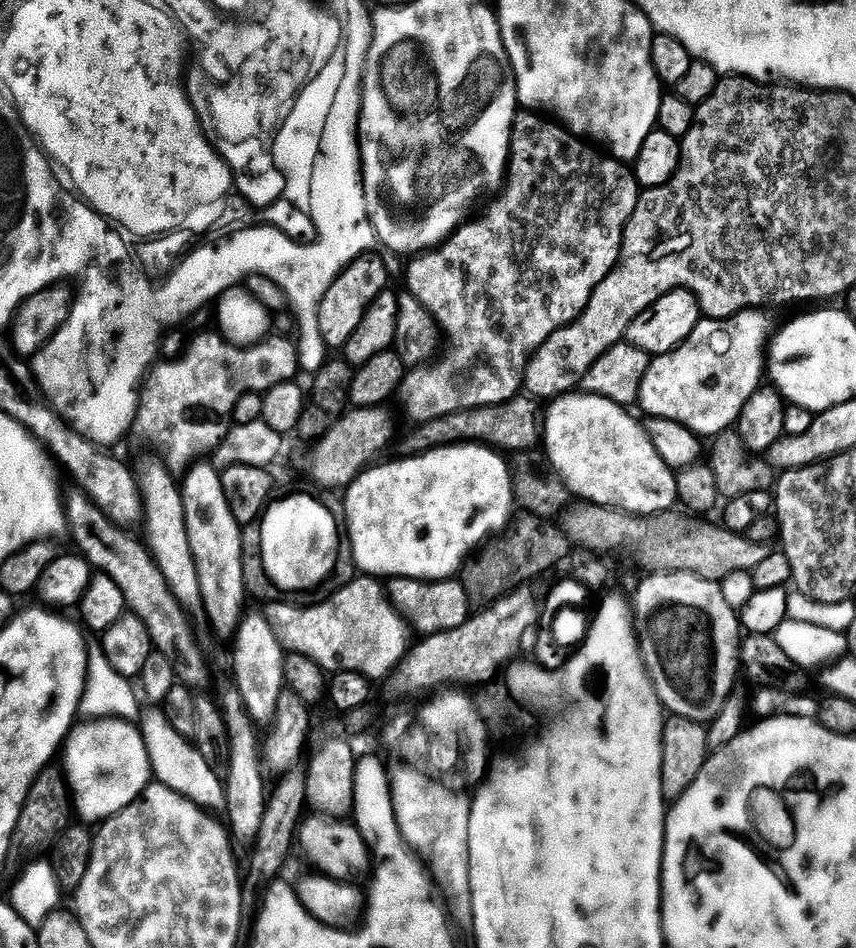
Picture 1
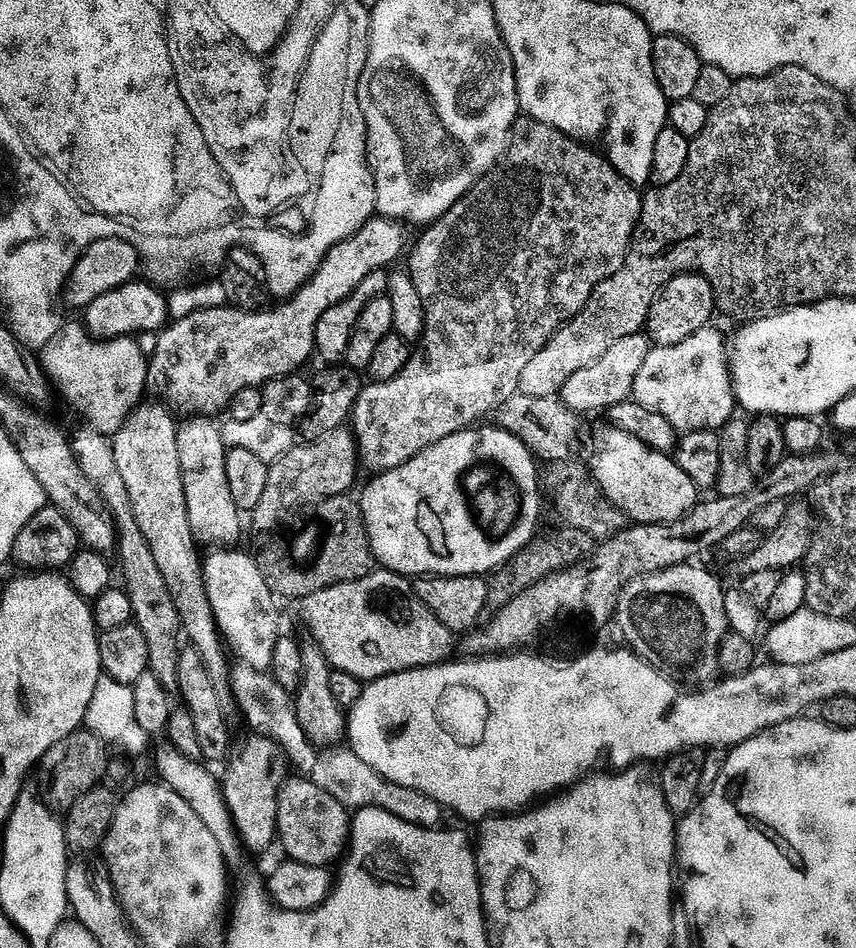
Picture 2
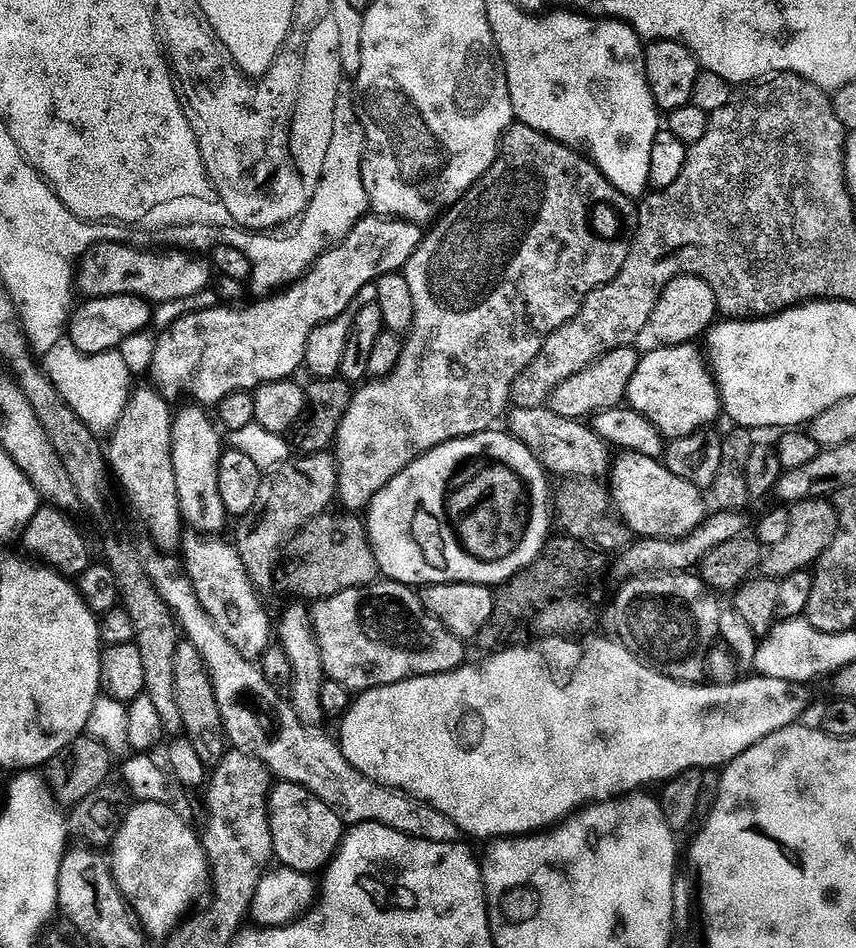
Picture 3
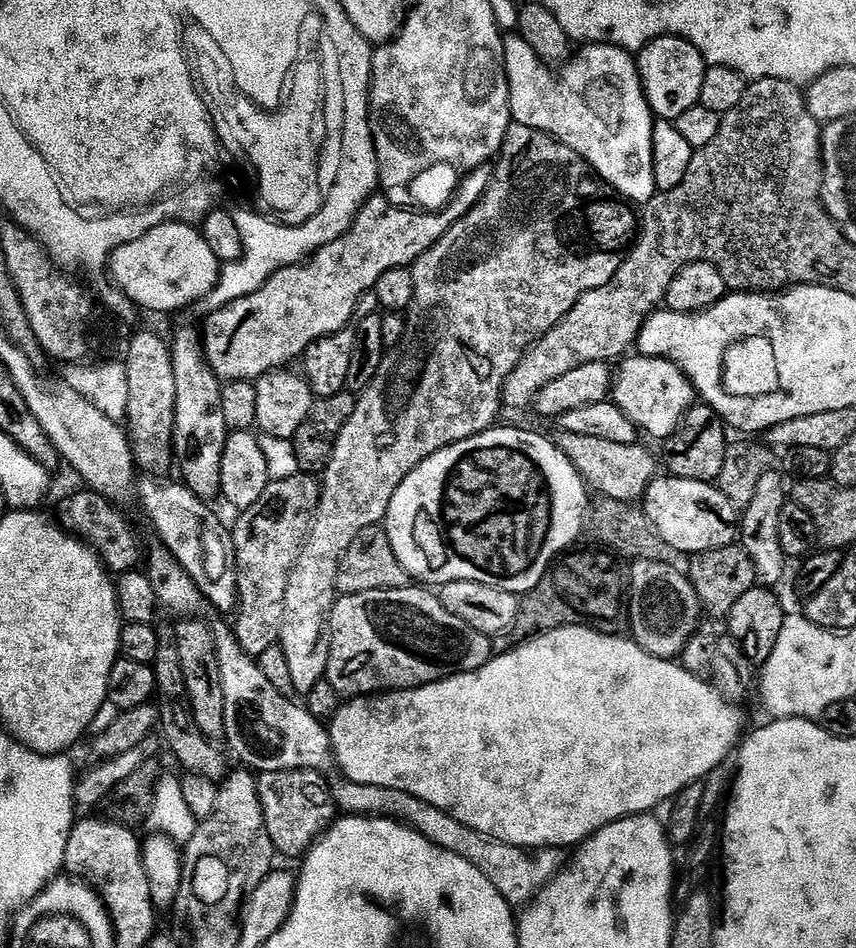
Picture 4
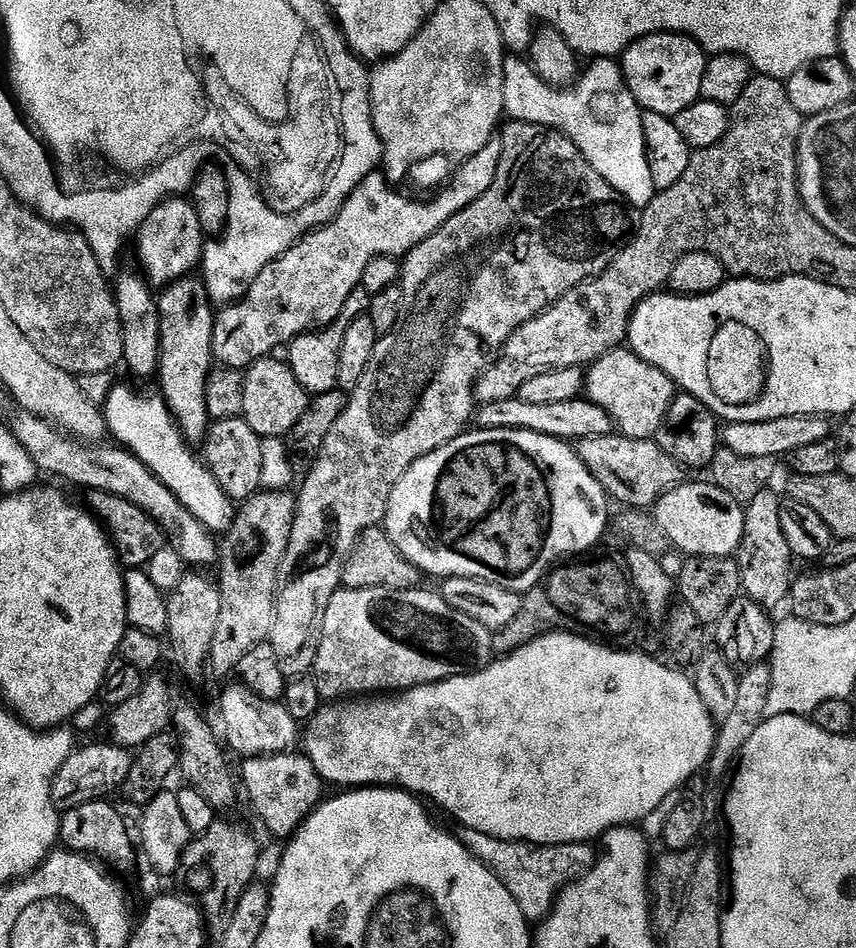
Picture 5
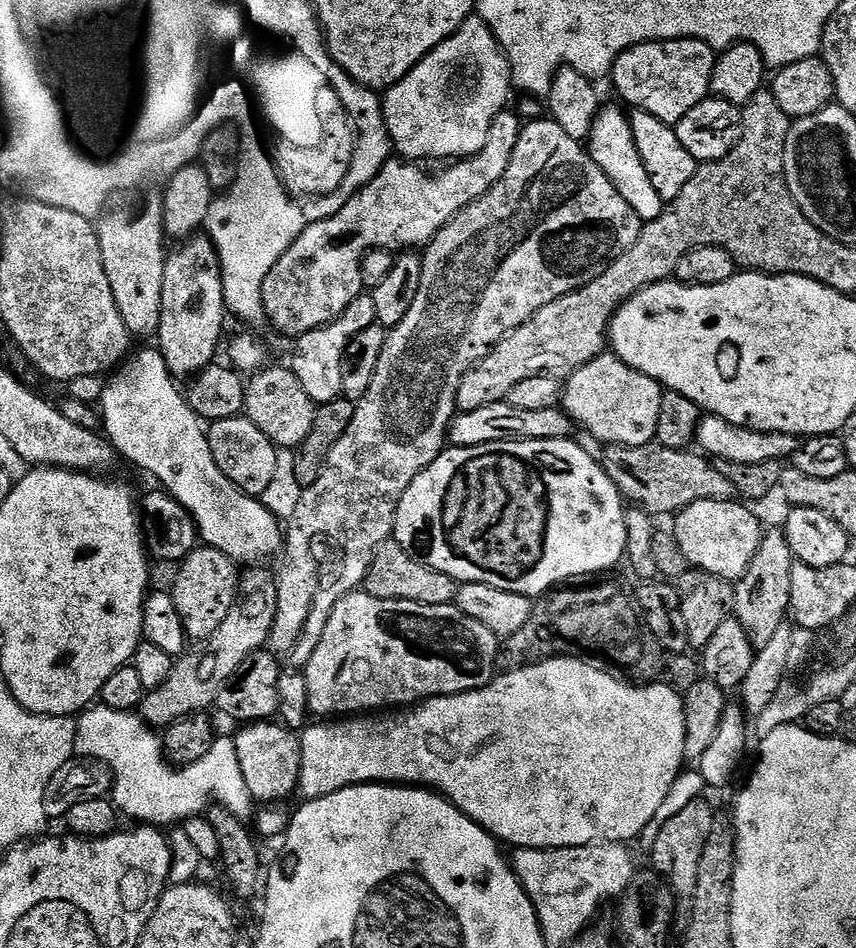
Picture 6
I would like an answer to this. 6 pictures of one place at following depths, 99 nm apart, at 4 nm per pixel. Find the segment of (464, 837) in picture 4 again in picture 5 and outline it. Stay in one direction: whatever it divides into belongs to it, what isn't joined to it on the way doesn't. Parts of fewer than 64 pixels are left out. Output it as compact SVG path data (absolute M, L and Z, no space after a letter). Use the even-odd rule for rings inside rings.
M492 836L483 837L484 845L478 849L488 869L510 890L514 902L522 910L522 914L527 916L529 921L540 922L552 910L557 896L568 887L574 880L580 879L598 859L597 849L592 849L591 843L583 844L525 844L523 842L513 842L511 840L496 840Z

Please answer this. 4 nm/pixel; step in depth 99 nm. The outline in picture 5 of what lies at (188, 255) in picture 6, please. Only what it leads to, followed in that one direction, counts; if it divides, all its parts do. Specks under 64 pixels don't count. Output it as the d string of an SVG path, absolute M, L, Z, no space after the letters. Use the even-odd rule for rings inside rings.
M187 275L167 285L158 298L160 331L160 363L158 381L160 394L164 397L168 411L173 415L187 439L194 442L199 434L208 428L210 417L207 412L205 388L208 375L212 371L214 360L212 332L214 328L214 310L206 293L206 285L193 275Z

